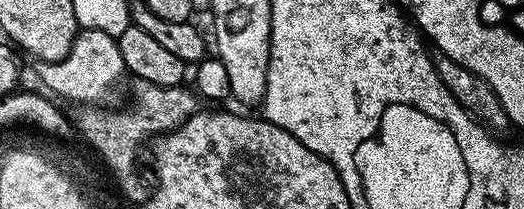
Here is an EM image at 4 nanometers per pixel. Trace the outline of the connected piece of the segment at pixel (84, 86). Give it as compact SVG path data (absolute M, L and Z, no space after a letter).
M84 29L78 31L71 50L63 59L42 63L40 67L41 80L50 88L48 91L54 97L78 100L78 105L81 106L101 106L106 103L104 100L109 100L116 94L117 83L121 80L125 63L116 39L102 30Z

